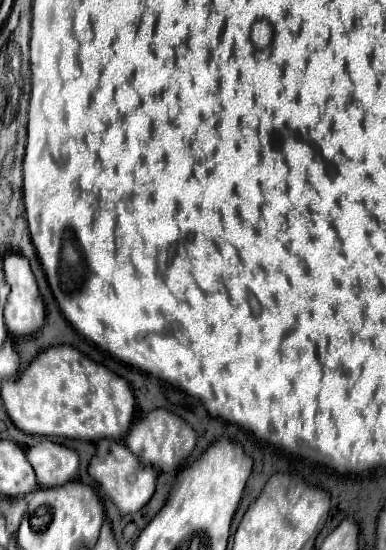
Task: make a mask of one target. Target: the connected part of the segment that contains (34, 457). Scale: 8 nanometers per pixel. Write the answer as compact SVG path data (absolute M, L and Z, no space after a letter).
M42 441L28 449L26 457L36 471L40 487L58 487L78 475L78 453L60 443Z

